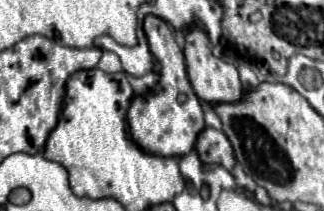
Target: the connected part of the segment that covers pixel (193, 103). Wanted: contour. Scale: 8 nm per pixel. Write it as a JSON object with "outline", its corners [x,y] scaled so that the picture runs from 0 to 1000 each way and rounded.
{"outline":[[[454,76],[441,104],[441,142],[454,161],[460,227],[497,332],[491,332],[485,417],[466,427],[460,445],[417,455],[404,483],[404,521],[392,531],[404,654],[417,654],[417,673],[429,673],[429,692],[441,692],[441,711],[466,730],[503,730],[503,739],[583,730],[602,711],[602,673],[633,607],[633,569],[627,569],[620,483],[577,360],[571,265],[546,218],[528,133],[497,85]]]}

